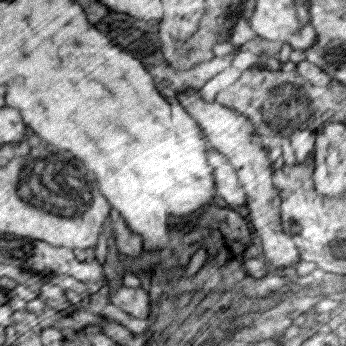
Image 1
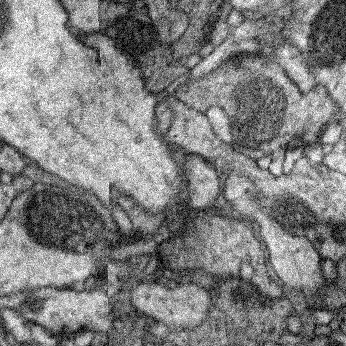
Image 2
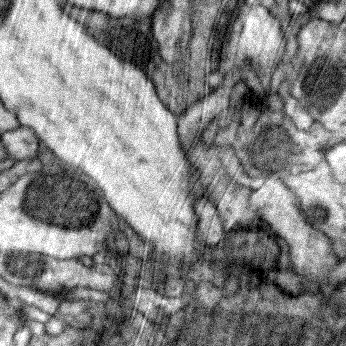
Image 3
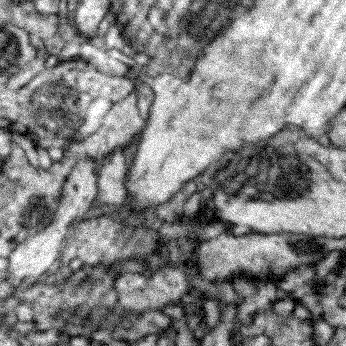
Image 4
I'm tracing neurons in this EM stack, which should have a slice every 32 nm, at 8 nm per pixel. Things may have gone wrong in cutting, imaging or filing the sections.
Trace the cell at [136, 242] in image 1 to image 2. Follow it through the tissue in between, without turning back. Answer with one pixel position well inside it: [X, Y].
[142, 220]

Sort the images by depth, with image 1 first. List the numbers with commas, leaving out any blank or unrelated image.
1, 3, 4, 2

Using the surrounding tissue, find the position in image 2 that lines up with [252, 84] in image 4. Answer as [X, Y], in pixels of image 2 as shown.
[87, 124]

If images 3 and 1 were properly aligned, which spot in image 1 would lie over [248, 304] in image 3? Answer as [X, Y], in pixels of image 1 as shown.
[207, 283]

